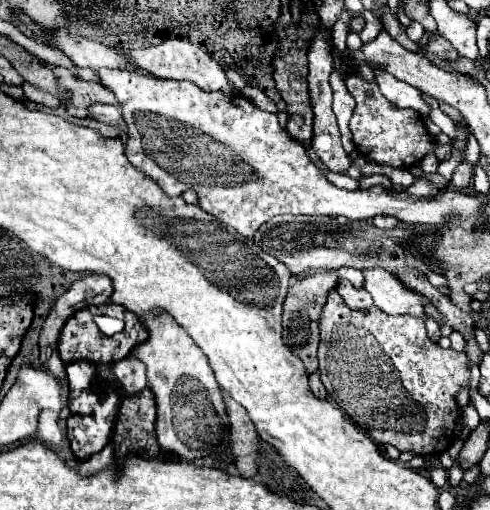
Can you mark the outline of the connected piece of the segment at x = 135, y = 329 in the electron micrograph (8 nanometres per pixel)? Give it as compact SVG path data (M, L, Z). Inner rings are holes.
M104 303L104 305L98 305L98 307L84 307L82 311L78 311L76 315L72 315L66 325L62 327L62 333L60 333L60 339L58 339L58 351L60 351L60 359L64 363L74 363L74 361L88 361L88 363L114 363L116 359L124 359L126 355L130 355L132 347L146 341L146 327L144 323L140 321L138 315L132 315L130 311L126 311L124 307L118 307L114 303ZM94 315L108 315L108 317L118 317L126 323L124 331L122 333L116 333L112 337L106 337L102 335L96 325L92 323L92 317Z

